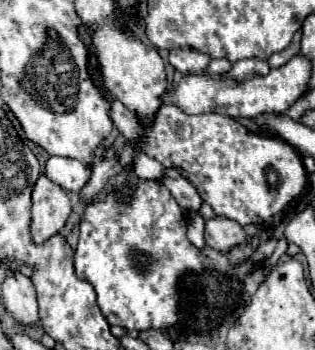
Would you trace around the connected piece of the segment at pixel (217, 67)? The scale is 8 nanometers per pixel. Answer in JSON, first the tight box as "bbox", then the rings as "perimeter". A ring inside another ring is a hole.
{"bbox":[207,59,231,77],"perimeter":[[[213,59],[213,61],[211,61],[211,65],[207,67],[207,73],[211,73],[211,75],[219,77],[219,75],[227,73],[229,69],[231,69],[231,63],[229,63],[227,59]]]}

